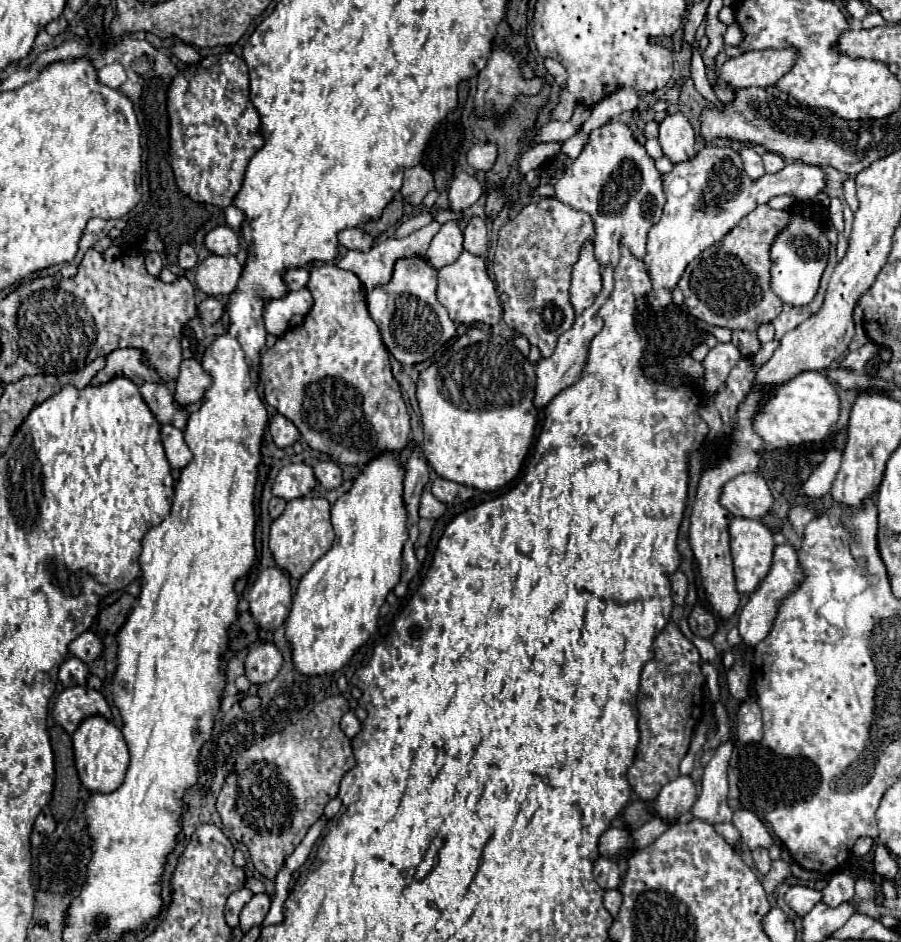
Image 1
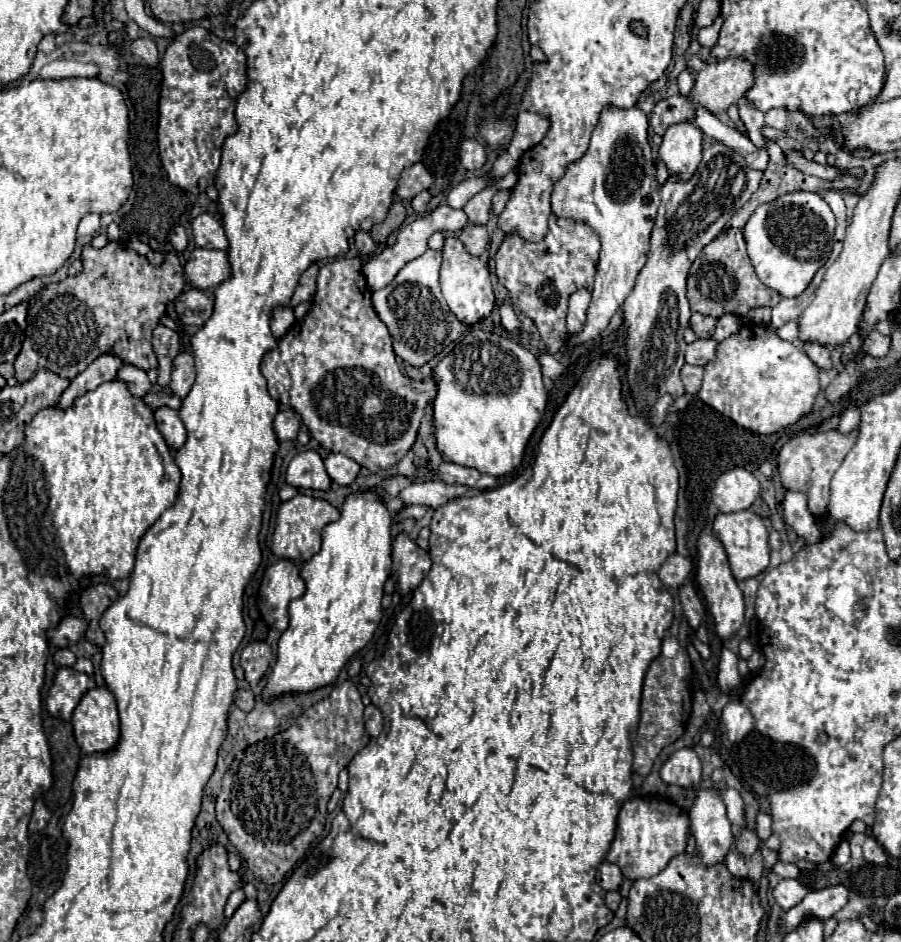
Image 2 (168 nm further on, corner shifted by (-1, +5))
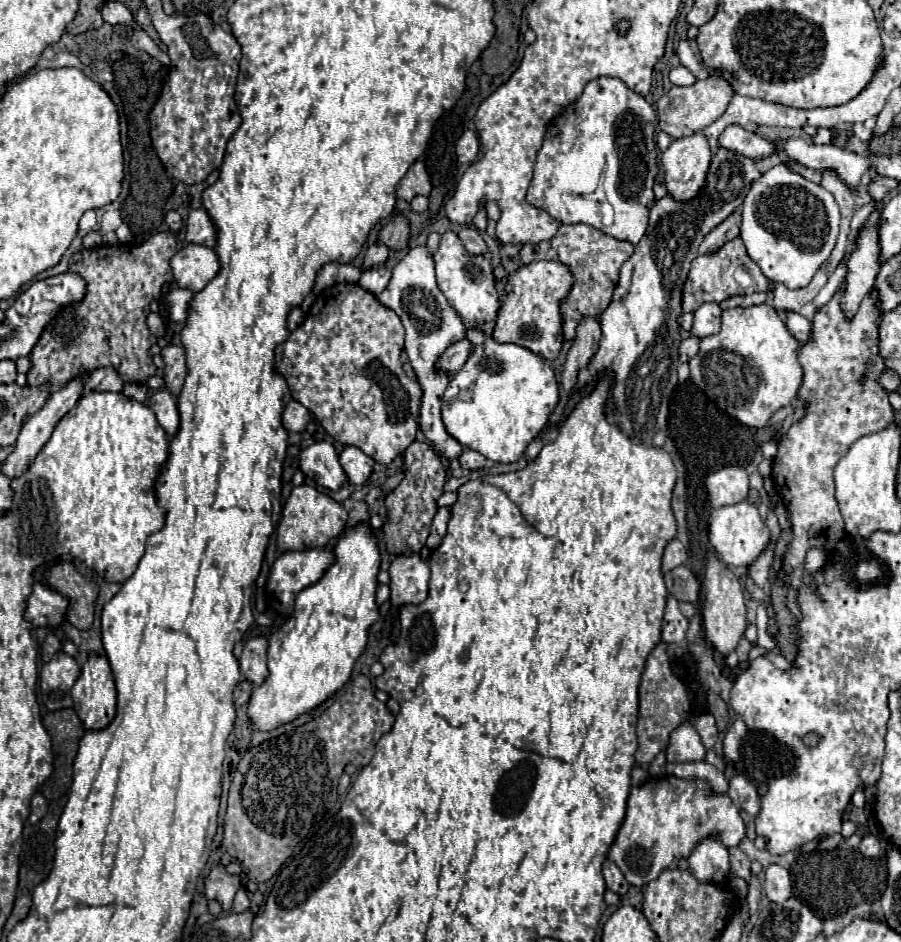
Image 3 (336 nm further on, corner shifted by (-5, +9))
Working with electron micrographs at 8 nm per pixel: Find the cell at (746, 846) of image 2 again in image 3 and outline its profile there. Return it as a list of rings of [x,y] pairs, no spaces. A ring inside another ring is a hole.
[[[676,776],[652,778],[642,786],[632,786],[626,816],[608,858],[616,862],[630,884],[644,886],[656,880],[662,868],[676,868],[678,860],[690,856],[694,846],[708,834],[720,836],[728,848],[744,840],[746,824],[728,794],[712,796],[700,780],[686,782]]]

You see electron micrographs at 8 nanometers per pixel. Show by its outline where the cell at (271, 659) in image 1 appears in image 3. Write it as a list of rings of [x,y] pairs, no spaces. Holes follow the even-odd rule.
[[[264,636],[250,638],[244,644],[244,652],[240,656],[240,670],[246,676],[246,680],[252,682],[254,686],[260,686],[268,676],[266,652],[268,652],[268,640]]]

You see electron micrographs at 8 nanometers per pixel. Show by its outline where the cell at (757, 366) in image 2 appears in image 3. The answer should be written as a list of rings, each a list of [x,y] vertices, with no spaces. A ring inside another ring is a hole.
[[[762,304],[752,308],[732,308],[724,310],[722,330],[702,340],[700,352],[690,360],[690,376],[712,402],[724,408],[738,422],[752,428],[764,428],[780,408],[788,406],[798,396],[804,378],[798,352],[800,342],[788,332],[786,324],[780,320],[780,314],[772,306]]]

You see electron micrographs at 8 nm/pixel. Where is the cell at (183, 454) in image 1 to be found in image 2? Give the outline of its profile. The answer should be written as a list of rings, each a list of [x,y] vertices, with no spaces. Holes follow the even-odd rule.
[[[160,406],[154,412],[154,420],[156,420],[156,428],[164,436],[166,444],[172,450],[178,450],[186,440],[186,428],[184,428],[182,420],[178,418],[178,412],[170,406]]]

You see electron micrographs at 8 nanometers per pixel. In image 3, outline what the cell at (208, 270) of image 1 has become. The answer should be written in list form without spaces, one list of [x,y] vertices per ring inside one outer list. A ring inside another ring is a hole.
[[[188,244],[172,258],[172,272],[182,288],[200,292],[220,272],[220,260],[214,248]]]

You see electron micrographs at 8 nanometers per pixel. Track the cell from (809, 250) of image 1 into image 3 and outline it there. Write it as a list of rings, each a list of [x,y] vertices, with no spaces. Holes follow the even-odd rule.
[[[780,164],[770,168],[766,174],[762,174],[762,178],[756,184],[752,184],[742,206],[740,238],[746,244],[748,256],[760,266],[766,278],[796,290],[808,286],[818,268],[828,260],[838,238],[838,224],[840,224],[840,210],[834,196],[826,192],[820,184],[802,178],[800,174],[788,172],[788,166]]]

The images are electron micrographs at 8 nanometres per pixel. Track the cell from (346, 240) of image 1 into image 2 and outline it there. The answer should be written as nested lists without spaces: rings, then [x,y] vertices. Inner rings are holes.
[[[356,232],[356,248],[362,256],[370,256],[376,252],[376,242],[370,238],[368,232]]]

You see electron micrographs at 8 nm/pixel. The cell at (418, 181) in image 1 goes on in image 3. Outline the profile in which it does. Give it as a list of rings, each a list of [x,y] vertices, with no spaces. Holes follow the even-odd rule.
[[[418,160],[418,162],[412,164],[412,168],[408,168],[406,176],[400,180],[396,194],[398,194],[398,198],[410,202],[418,194],[428,196],[430,188],[432,188],[432,184],[430,184],[430,176],[426,172],[426,166],[424,166],[422,160]]]

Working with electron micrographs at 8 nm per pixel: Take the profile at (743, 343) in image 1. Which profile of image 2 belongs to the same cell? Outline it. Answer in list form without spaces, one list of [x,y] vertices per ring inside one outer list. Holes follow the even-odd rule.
[[[724,314],[724,316],[720,316],[720,318],[716,320],[716,326],[714,326],[712,338],[720,342],[720,340],[728,338],[730,334],[738,332],[740,326],[742,326],[742,320],[740,320],[738,316],[734,316],[734,314]]]

